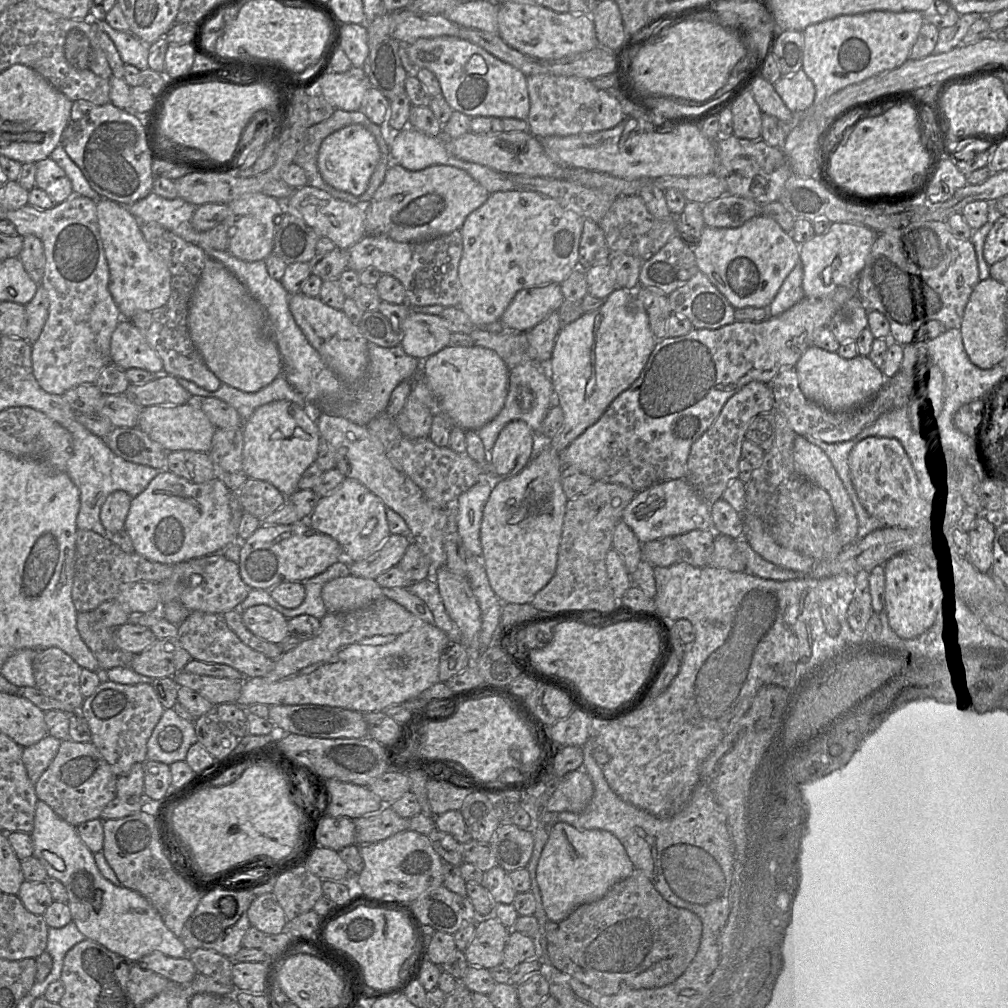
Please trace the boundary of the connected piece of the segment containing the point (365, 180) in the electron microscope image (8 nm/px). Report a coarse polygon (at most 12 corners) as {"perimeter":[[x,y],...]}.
{"perimeter":[[360,124],[322,141],[317,164],[326,183],[360,196],[379,158]]}

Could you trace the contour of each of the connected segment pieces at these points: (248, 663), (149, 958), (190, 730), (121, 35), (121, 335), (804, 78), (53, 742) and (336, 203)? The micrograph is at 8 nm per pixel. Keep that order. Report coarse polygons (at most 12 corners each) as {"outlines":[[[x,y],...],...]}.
{"outlines":[[[191,612],[178,638],[192,659],[262,677],[275,661],[221,615]],[[159,951],[138,964],[181,985],[197,970],[188,956],[174,958]],[[165,709],[147,743],[147,761],[185,761],[194,722]],[[93,20],[124,64],[148,69],[149,45],[130,32]],[[129,319],[113,331],[111,364],[163,373],[162,360]],[[802,69],[773,86],[794,114],[813,104],[815,85]],[[48,735],[23,748],[22,761],[36,784],[61,741]],[[316,187],[283,203],[320,237],[349,249],[366,235],[363,207]]]}

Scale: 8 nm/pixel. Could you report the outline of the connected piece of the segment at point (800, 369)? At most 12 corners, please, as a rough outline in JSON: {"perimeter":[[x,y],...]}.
{"perimeter":[[815,345],[795,364],[803,394],[860,408],[887,379],[868,356]]}

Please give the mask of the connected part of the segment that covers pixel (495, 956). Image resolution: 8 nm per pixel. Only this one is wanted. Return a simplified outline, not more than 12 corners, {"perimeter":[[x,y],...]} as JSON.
{"perimeter":[[478,918],[464,950],[468,964],[502,964],[511,930],[497,918]]}

